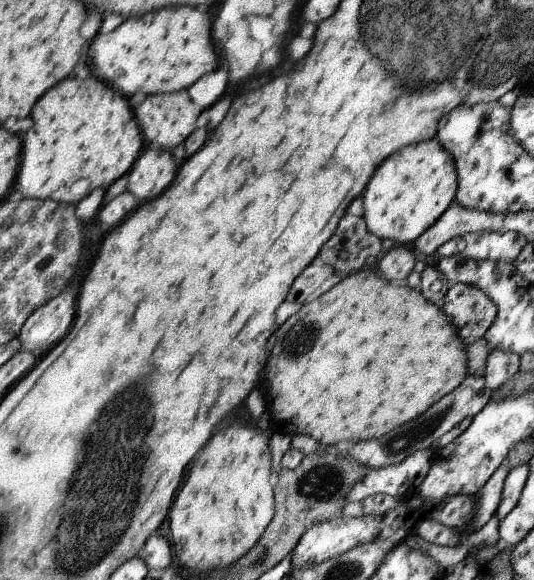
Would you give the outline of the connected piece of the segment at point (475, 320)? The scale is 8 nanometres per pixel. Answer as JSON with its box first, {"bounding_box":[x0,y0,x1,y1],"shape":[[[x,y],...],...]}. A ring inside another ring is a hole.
{"bounding_box":[443,284,498,345],"shape":[[[452,284],[443,301],[443,311],[455,319],[463,345],[483,338],[498,313],[498,308],[477,286]]]}

